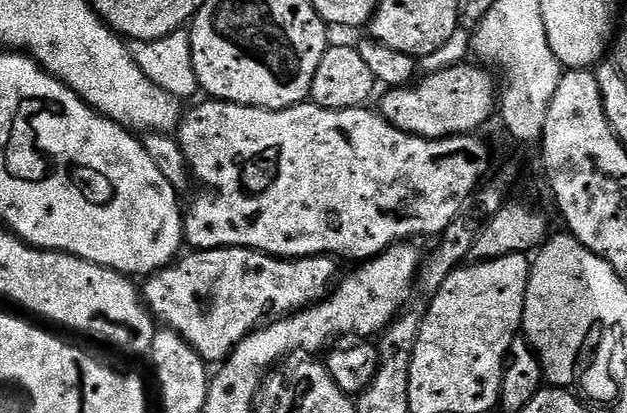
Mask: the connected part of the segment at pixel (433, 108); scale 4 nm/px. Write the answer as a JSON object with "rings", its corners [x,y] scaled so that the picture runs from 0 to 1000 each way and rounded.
{"rings":[[[750,155],[722,157],[675,184],[673,199],[668,194],[656,211],[617,213],[606,257],[609,283],[657,332],[702,337],[761,324],[762,310],[781,281],[788,283],[796,262],[797,206],[788,199],[788,177],[780,165]]]}

